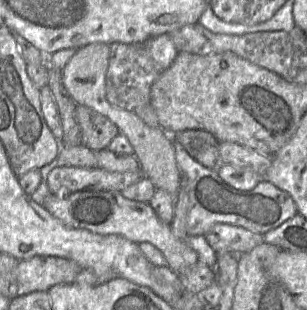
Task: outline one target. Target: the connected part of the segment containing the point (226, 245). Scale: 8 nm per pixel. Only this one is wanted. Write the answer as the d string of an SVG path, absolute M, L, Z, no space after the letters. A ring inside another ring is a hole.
M215 224L204 236L216 253L243 254L263 241L263 235L229 224Z

